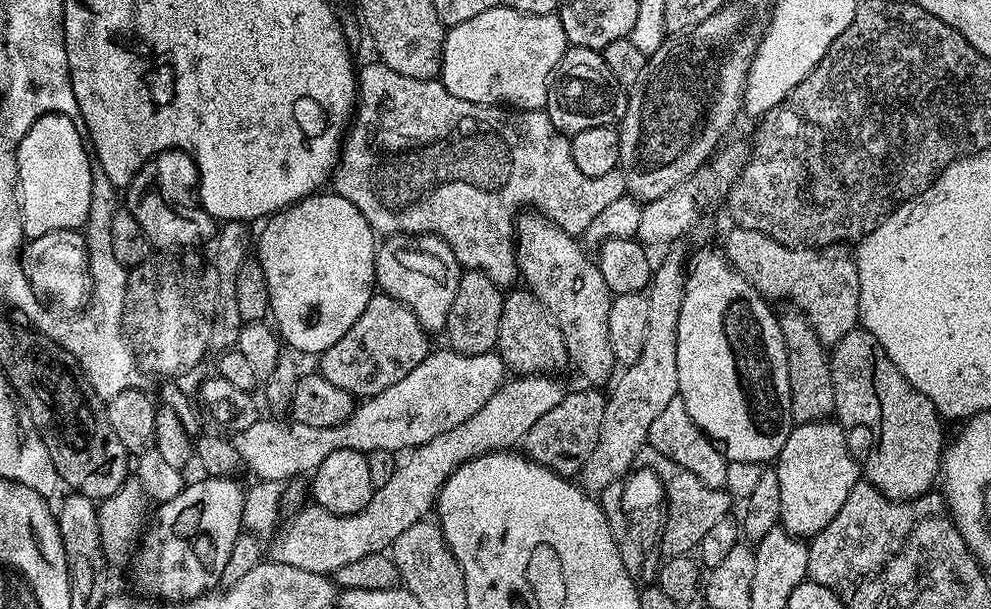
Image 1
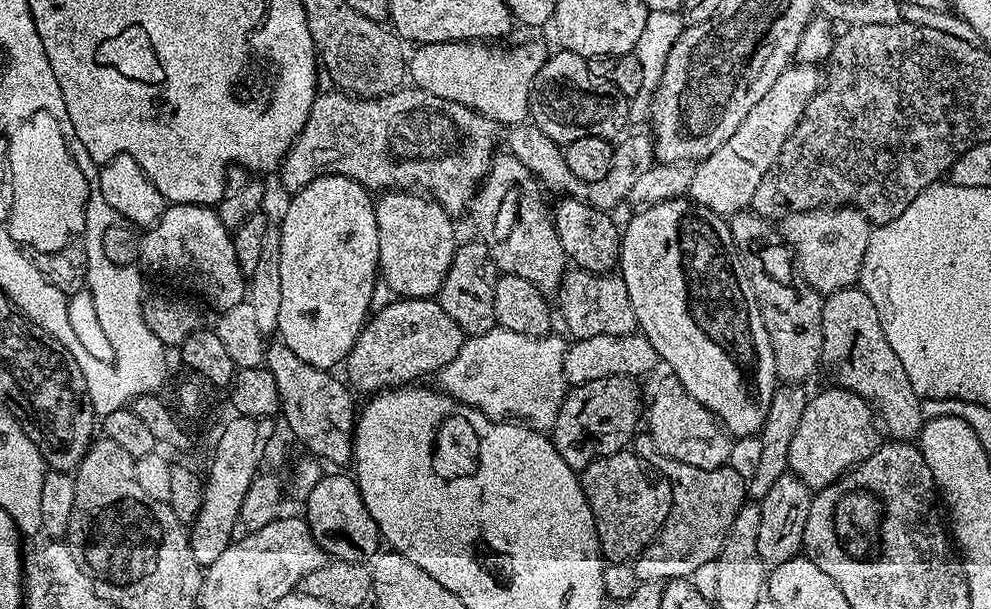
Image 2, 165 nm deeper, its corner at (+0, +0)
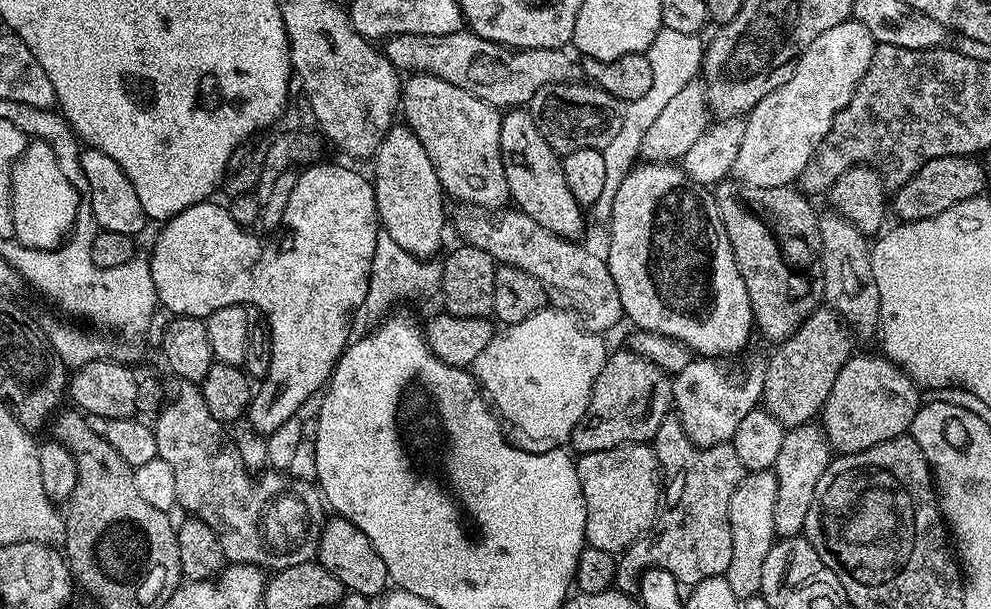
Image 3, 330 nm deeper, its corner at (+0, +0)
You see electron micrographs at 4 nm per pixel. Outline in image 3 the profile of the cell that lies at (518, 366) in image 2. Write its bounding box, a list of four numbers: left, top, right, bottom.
[470,306,610,446]

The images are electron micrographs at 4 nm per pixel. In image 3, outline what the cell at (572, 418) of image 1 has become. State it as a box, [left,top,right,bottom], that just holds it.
[571,350,672,453]

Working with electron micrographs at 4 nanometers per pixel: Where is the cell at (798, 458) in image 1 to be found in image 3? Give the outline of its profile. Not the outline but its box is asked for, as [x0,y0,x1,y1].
[822,354,920,454]

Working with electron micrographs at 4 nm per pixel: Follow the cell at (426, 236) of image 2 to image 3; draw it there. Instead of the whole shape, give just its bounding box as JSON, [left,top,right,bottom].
[374,126,446,257]

